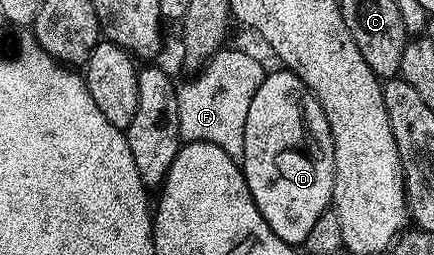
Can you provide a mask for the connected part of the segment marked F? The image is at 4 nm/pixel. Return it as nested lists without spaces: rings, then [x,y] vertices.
[[[222,48],[200,67],[199,72],[190,82],[180,83],[177,86],[177,103],[179,104],[179,132],[185,142],[210,142],[219,148],[223,148],[223,152],[227,152],[227,156],[240,159],[243,156],[243,136],[247,128],[247,108],[251,108],[251,100],[255,96],[255,92],[259,88],[259,84],[263,84],[266,67],[261,67],[261,62],[253,54],[248,54],[245,50],[228,50]]]

